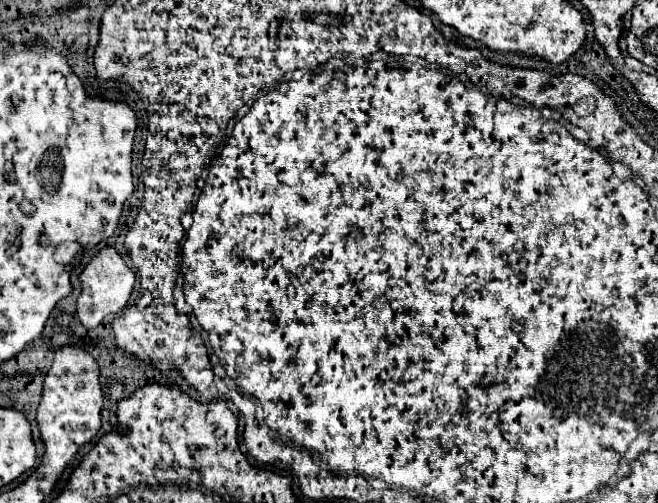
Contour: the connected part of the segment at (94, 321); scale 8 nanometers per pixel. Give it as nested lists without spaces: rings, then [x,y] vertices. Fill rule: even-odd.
[[[103,248],[81,272],[79,276],[83,292],[77,298],[77,316],[83,326],[99,326],[99,322],[115,312],[121,312],[129,300],[131,288],[135,284],[133,270],[123,262],[115,248]]]

